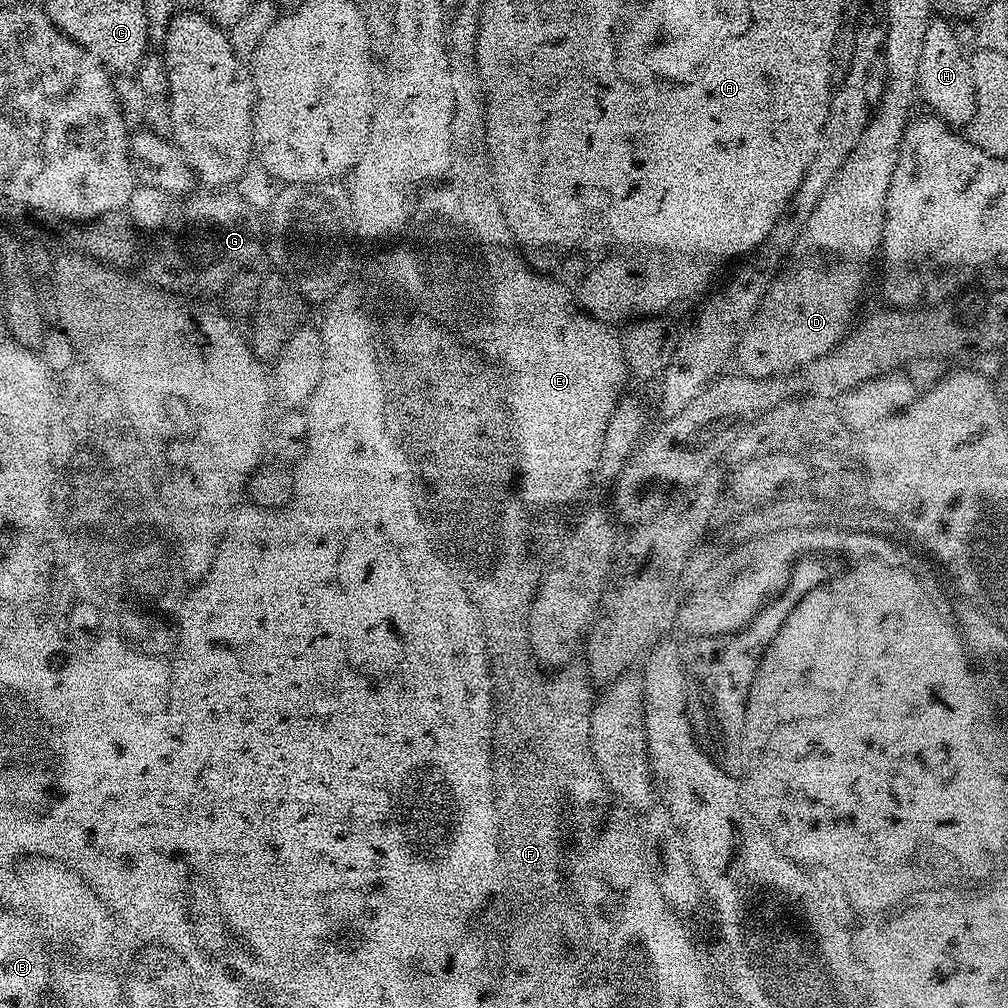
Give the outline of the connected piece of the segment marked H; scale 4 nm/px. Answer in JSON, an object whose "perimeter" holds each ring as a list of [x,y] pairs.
{"perimeter":[[[934,18],[926,34],[925,49],[922,50],[920,93],[923,101],[925,99],[931,107],[929,109],[957,130],[971,127],[977,116],[977,82],[971,59],[964,50],[957,29],[946,20]]]}

